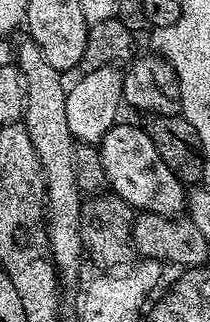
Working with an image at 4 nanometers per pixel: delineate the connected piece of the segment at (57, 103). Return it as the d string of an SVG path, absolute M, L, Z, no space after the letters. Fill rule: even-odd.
M22 36L18 46L16 42L16 65L22 70L27 78L26 108L22 114L21 121L28 132L28 140L32 140L36 164L42 169L42 175L46 181L46 204L44 207L44 221L46 231L50 237L50 255L54 266L58 270L58 280L63 287L70 286L78 278L84 263L84 251L80 240L80 228L78 227L78 215L80 213L80 191L77 186L76 172L74 171L73 152L76 139L69 132L65 102L67 91L61 82L61 76L48 60L44 60L44 52L29 36Z

